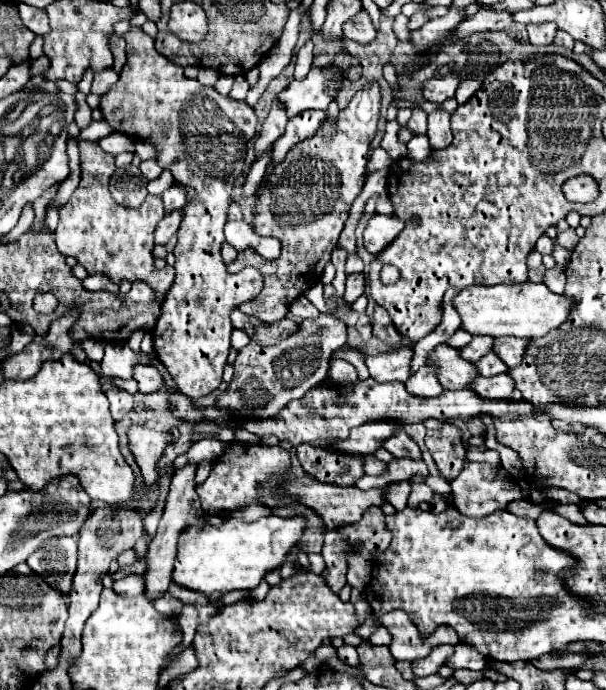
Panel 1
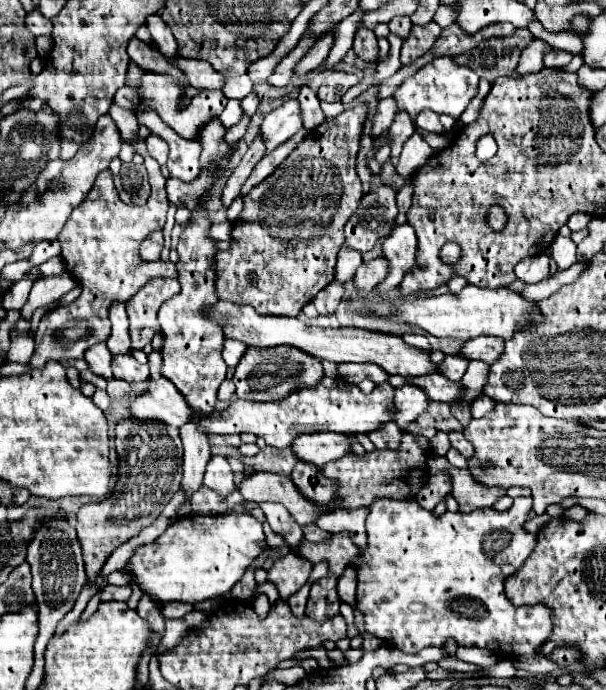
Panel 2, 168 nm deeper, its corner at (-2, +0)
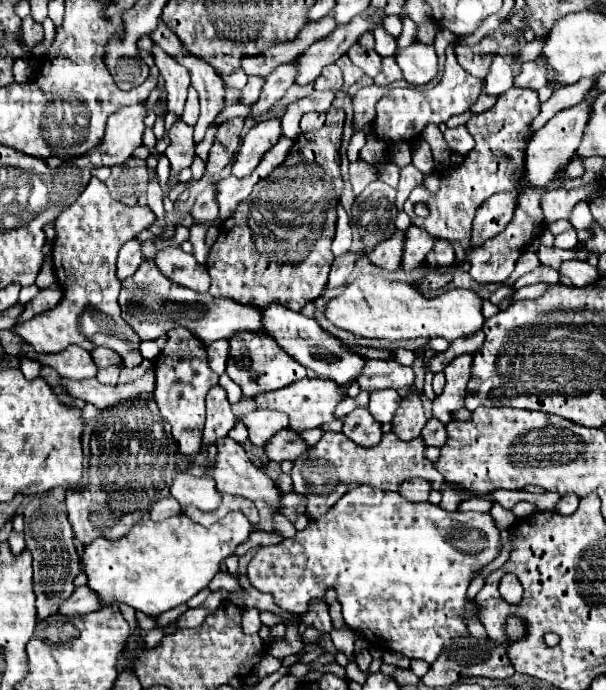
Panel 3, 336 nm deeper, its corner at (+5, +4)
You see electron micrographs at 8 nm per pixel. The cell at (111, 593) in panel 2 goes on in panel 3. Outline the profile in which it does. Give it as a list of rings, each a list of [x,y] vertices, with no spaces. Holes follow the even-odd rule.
[[[78,587],[66,601],[62,601],[58,613],[72,617],[72,615],[86,615],[96,609],[100,609],[100,601],[96,593],[92,593],[88,587]]]

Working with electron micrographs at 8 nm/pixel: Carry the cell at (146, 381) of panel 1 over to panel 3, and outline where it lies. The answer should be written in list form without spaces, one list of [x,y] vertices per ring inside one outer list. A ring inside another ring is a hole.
[[[98,347],[98,349],[92,349],[90,351],[90,355],[92,355],[92,359],[94,359],[94,363],[96,363],[96,367],[100,367],[100,369],[104,369],[104,367],[122,367],[122,361],[120,361],[120,357],[112,351],[112,349],[106,349],[106,347]]]

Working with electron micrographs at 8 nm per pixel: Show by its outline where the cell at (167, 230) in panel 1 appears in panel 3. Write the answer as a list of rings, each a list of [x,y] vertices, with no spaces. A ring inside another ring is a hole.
[[[136,239],[126,241],[126,245],[122,245],[122,249],[118,253],[118,261],[116,261],[118,279],[120,281],[128,279],[140,267],[142,261],[144,261],[144,257],[142,257],[142,251],[140,251],[140,243]]]

